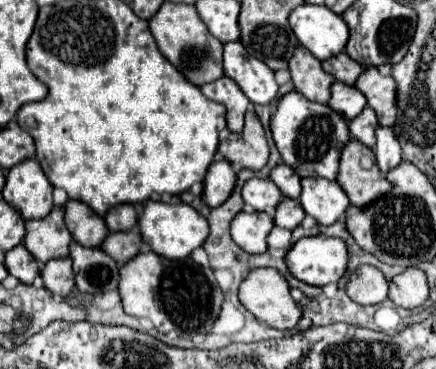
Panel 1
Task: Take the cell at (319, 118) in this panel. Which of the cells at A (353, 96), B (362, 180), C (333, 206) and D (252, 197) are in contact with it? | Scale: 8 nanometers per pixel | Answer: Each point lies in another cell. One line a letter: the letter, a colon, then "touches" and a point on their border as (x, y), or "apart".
A: touches (337, 111)
B: touches (339, 159)
C: touches (319, 177)
D: apart

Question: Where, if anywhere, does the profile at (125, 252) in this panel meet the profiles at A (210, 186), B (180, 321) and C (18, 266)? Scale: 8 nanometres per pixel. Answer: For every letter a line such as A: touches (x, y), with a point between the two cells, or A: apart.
A: apart
B: touches (131, 258)
C: apart

